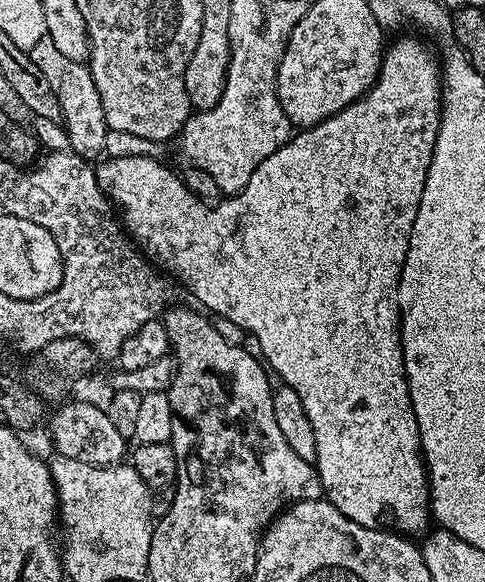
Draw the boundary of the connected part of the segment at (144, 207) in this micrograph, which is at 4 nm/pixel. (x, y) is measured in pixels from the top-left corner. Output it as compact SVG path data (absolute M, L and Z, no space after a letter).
M401 37L394 45L390 44L386 48L377 81L365 92L364 97L360 97L343 111L331 115L323 123L294 132L286 145L279 147L279 151L267 155L267 159L263 159L263 163L255 167L251 179L247 179L245 189L240 193L226 196L215 206L203 201L197 193L193 194L175 170L168 169L161 161L156 161L153 155L140 153L128 157L109 157L95 169L99 187L119 210L120 220L128 236L136 242L142 254L150 262L160 266L170 278L178 282L181 280L189 288L190 295L198 301L196 302L198 306L206 305L201 307L210 314L231 319L245 330L246 334L259 339L264 364L274 374L277 372L281 376L280 380L287 387L291 387L291 391L299 394L299 399L307 410L307 419L311 419L311 428L315 430L317 455L315 464L317 474L321 476L324 500L332 503L339 511L343 511L347 519L363 527L384 529L402 535L421 532L424 534L431 525L429 474L421 452L415 411L409 398L409 380L405 377L405 360L401 350L401 308L397 306L397 284L401 278L401 268L411 239L411 227L415 227L415 215L423 199L423 187L427 183L427 171L431 167L435 139L441 122L443 65L438 54L436 57L420 41L422 38L417 37Z

